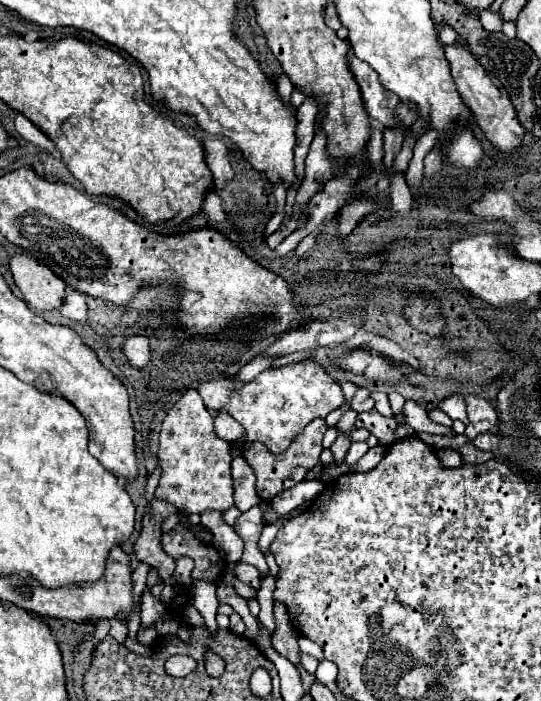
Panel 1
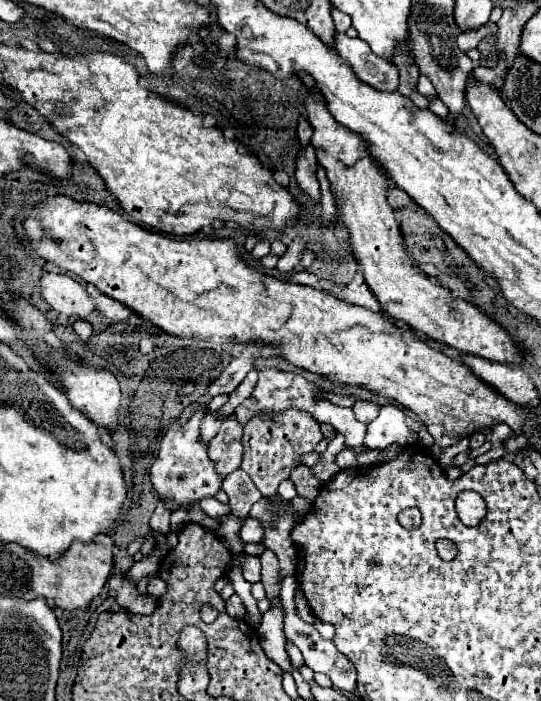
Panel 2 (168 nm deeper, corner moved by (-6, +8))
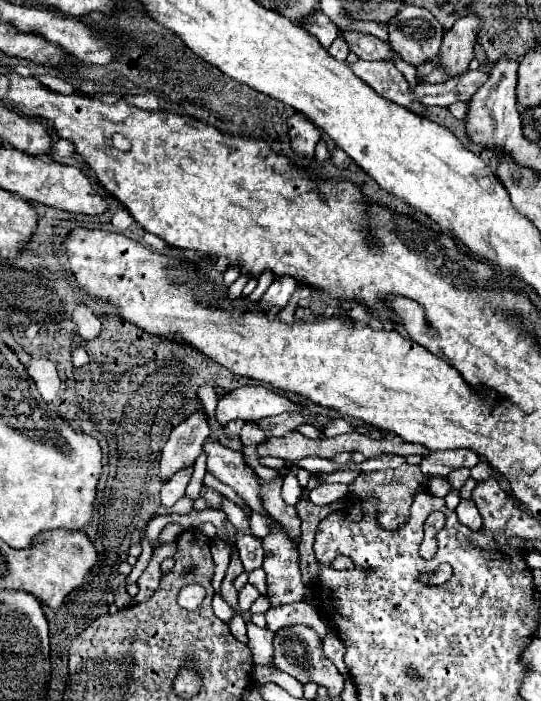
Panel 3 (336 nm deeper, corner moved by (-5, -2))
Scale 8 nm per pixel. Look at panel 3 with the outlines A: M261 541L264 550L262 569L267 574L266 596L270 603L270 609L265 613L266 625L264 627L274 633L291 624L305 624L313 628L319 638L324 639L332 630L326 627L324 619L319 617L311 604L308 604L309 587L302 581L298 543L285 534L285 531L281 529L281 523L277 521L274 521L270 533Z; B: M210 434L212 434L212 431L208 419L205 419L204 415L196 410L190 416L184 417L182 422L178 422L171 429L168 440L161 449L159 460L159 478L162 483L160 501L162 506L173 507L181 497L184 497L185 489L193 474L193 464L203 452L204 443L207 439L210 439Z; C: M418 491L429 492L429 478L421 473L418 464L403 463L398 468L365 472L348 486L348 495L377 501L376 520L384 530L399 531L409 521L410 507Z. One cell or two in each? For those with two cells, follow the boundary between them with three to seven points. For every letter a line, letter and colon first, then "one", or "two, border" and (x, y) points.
A: two, border (306, 600), (302, 599), (283, 603), (270, 608)
B: two, border (192, 467), (185, 466), (179, 469), (162, 483)
C: one

